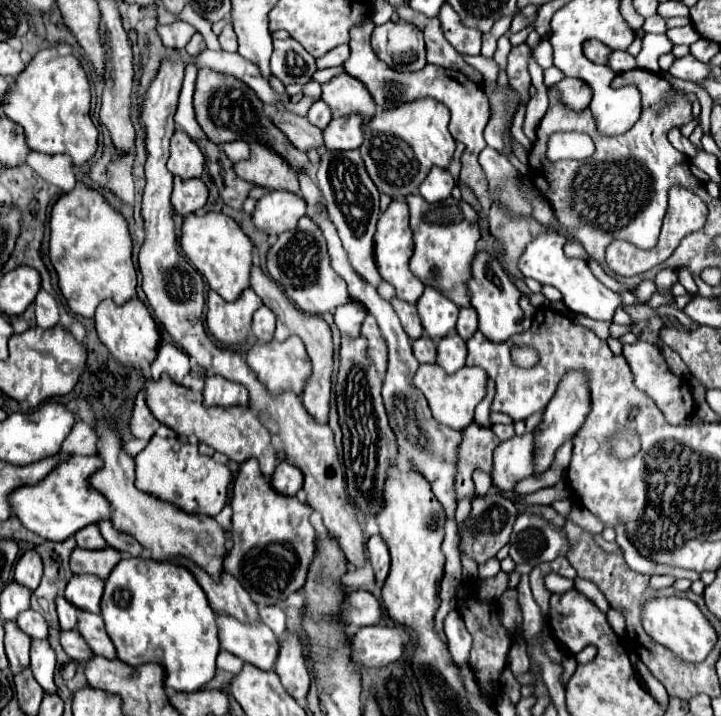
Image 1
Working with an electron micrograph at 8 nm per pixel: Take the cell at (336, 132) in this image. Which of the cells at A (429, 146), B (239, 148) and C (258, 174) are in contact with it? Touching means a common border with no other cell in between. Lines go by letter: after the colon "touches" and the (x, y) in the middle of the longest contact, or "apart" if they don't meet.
A: touches (362, 135)
B: apart
C: apart

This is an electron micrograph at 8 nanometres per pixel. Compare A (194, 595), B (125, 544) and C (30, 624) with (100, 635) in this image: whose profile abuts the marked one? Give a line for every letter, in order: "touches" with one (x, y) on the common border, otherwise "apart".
A: touches (108, 634)
B: apart
C: apart

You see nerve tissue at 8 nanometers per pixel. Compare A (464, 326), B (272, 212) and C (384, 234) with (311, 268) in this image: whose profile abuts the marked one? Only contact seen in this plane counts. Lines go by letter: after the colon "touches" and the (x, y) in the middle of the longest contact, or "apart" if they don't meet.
A: apart
B: touches (291, 229)
C: apart

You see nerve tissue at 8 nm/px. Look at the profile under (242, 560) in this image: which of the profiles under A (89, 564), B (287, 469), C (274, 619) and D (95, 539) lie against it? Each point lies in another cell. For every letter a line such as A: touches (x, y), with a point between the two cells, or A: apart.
A: apart
B: touches (279, 491)
C: touches (270, 605)
D: apart

